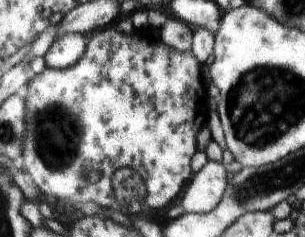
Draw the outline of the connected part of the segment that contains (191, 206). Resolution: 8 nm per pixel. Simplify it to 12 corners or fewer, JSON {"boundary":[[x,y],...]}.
{"boundary":[[208,162],[180,204],[190,214],[212,212],[228,186],[226,168]]}

